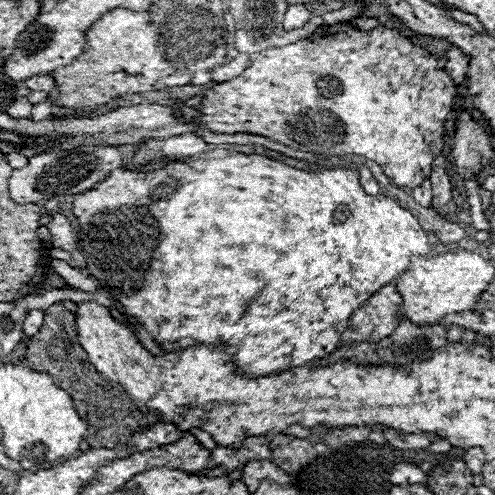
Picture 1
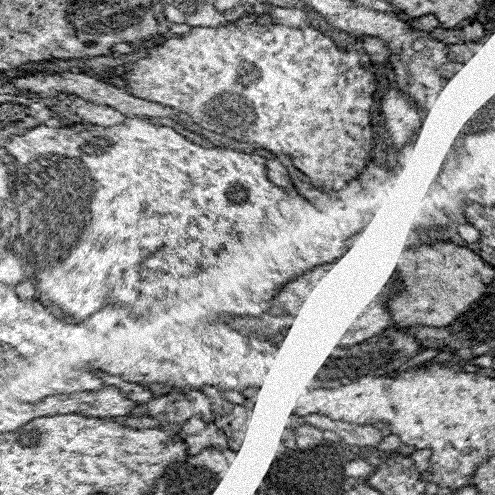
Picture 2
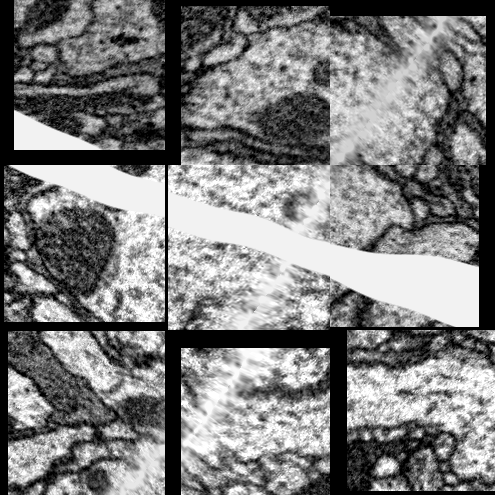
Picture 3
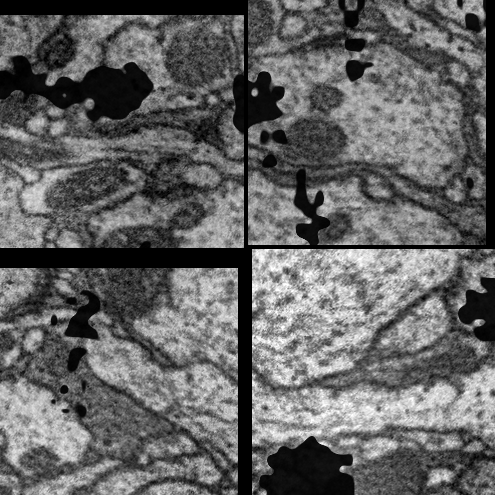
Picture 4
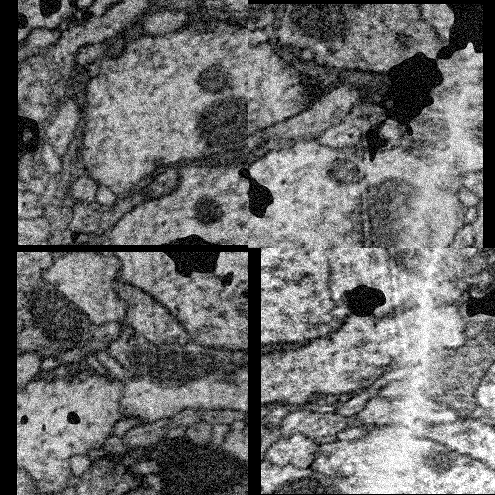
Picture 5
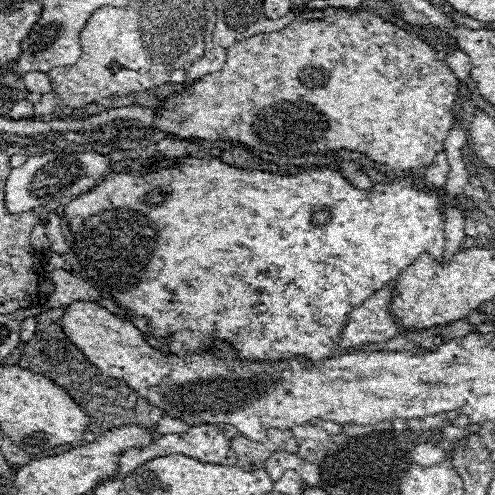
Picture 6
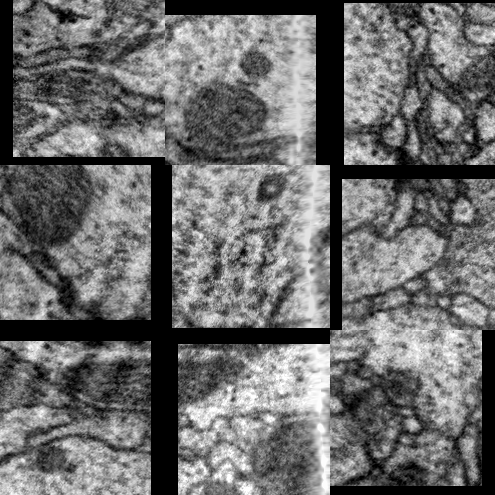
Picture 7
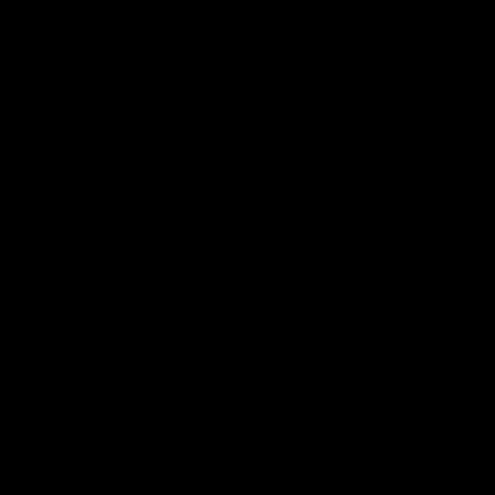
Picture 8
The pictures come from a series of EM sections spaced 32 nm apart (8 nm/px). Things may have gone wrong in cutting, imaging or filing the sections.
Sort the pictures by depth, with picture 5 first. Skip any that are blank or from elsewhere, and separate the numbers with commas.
5, 2, 4, 1, 3, 6, 7

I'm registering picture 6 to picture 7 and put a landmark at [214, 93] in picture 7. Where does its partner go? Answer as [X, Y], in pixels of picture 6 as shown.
[271, 107]

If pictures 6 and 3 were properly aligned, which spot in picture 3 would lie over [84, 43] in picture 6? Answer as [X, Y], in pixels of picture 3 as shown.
[93, 14]

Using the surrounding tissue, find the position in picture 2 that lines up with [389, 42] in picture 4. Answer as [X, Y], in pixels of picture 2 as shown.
[311, 23]

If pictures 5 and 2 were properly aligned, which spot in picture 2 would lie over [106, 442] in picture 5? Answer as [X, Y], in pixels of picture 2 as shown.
[398, 438]

